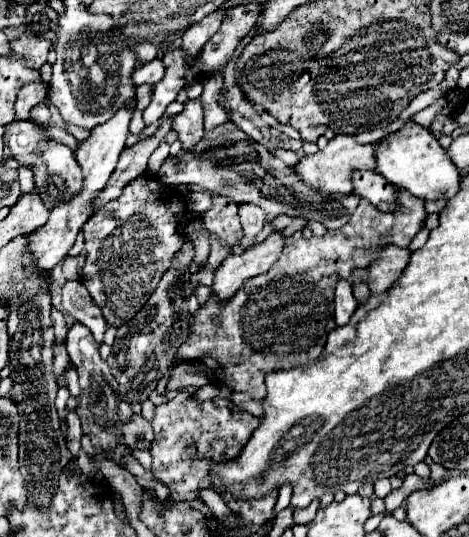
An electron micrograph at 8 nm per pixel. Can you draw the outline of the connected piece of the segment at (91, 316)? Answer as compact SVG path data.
M66 282L62 288L62 308L66 314L74 316L80 324L84 324L86 328L90 328L96 344L102 346L102 338L104 332L108 328L100 308L96 308L96 304L92 304L92 298L88 296L88 290L84 288L84 284L80 282Z

